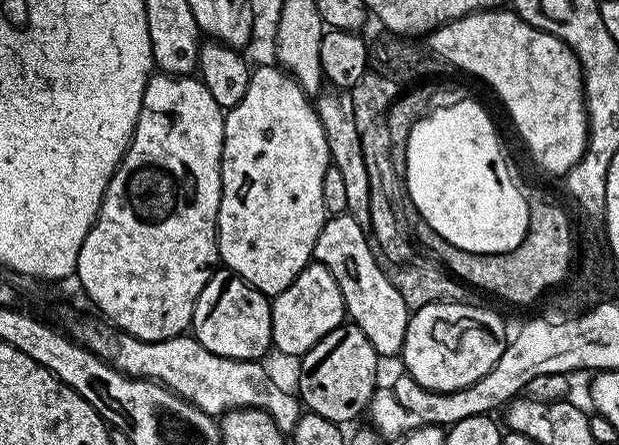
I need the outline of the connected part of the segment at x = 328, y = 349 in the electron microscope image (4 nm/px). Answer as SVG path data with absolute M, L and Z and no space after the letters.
M345 321L326 333L326 337L310 348L299 363L298 398L311 414L326 417L326 421L347 425L351 419L369 410L372 394L378 386L376 370L382 359L376 354L374 345L366 341L366 333L362 333L362 329L358 329L351 321Z

